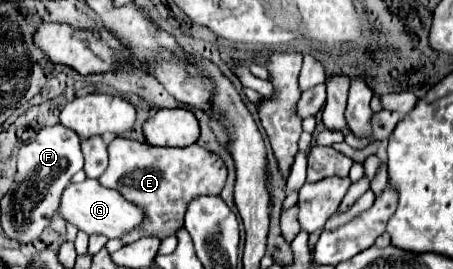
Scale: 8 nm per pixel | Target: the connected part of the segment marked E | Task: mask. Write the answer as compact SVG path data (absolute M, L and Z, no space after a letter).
M115 137L109 143L109 167L99 177L99 183L103 187L119 191L127 201L145 209L147 221L143 221L141 229L135 229L129 237L123 237L125 243L133 243L143 235L155 235L159 239L173 235L175 229L179 229L179 225L183 225L183 213L185 213L187 201L191 201L191 197L199 197L199 195L219 195L225 185L225 179L227 179L227 169L223 165L223 161L199 145L191 145L191 147L183 147L183 149L151 147L147 143L131 141L125 137Z

